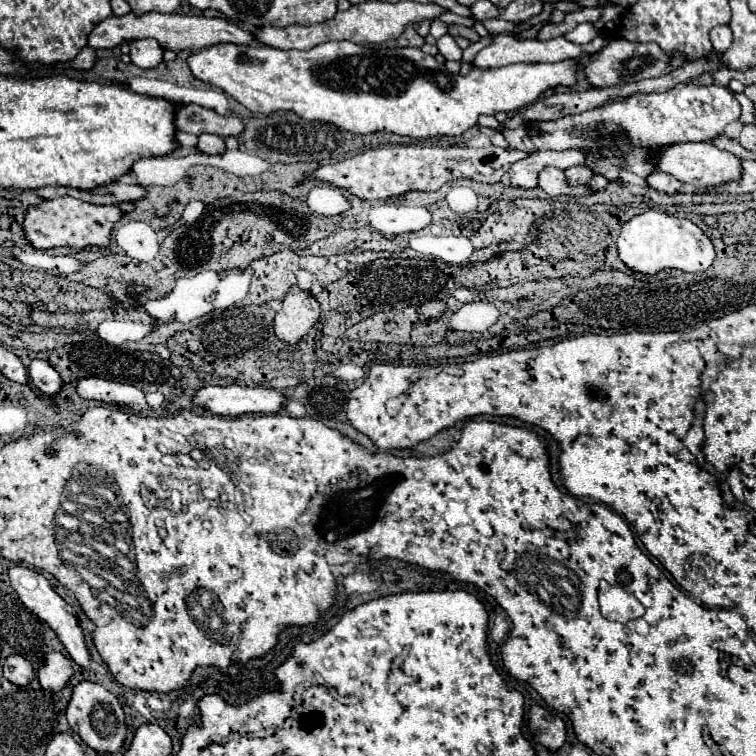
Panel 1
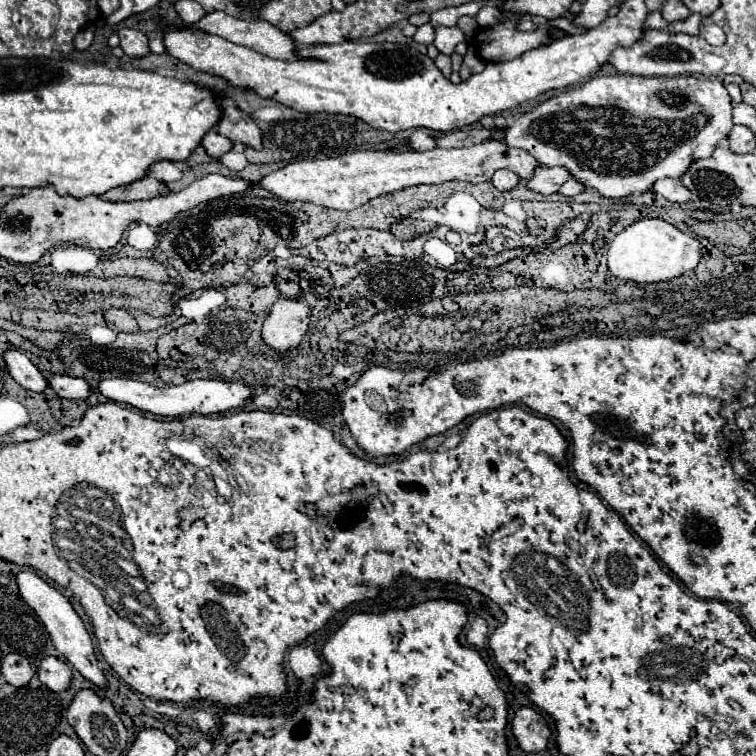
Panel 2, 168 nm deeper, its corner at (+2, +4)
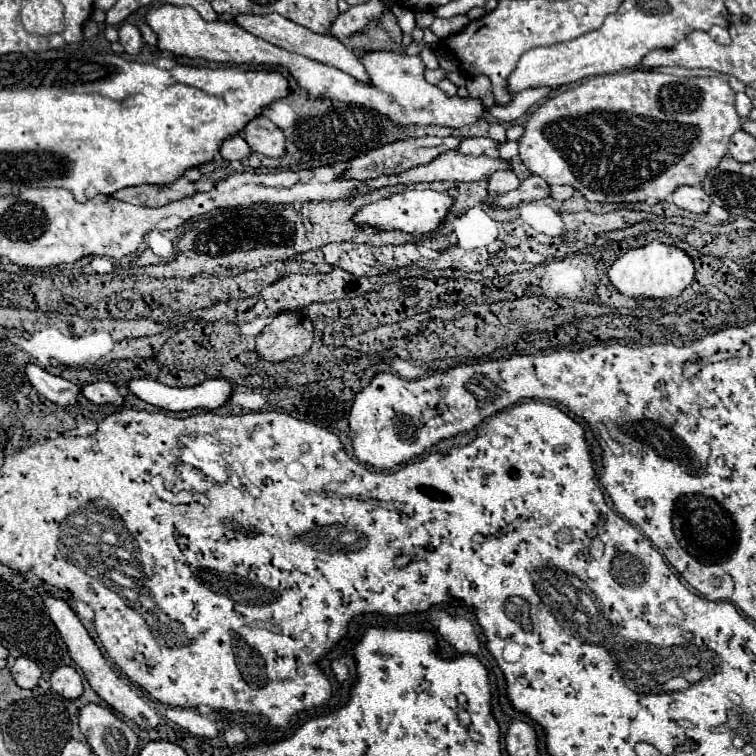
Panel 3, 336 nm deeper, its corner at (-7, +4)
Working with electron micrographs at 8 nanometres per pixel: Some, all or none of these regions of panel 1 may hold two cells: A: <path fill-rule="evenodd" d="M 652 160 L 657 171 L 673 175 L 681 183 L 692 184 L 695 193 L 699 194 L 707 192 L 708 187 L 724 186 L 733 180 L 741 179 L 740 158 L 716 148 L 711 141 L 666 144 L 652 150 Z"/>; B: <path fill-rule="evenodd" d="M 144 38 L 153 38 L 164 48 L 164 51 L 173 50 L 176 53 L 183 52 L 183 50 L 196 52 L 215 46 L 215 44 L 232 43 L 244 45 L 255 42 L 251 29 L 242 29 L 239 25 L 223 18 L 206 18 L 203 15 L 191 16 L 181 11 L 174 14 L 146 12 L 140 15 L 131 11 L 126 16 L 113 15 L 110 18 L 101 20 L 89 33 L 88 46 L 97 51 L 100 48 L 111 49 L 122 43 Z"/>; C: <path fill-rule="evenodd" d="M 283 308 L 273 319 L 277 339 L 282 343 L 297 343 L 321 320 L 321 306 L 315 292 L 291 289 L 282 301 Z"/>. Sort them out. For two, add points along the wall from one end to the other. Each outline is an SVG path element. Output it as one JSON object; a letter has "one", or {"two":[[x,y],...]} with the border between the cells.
{"A":"one","B":"one","C":"one"}

